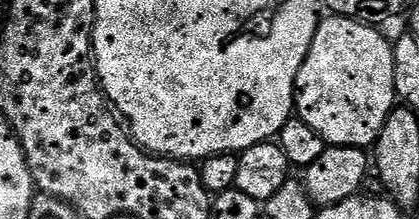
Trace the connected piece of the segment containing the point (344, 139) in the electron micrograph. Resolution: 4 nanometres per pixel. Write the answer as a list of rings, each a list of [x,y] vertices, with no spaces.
[[[324,17],[321,18],[320,24],[316,26],[314,41],[306,53],[306,61],[302,61],[302,69],[298,69],[298,77],[296,78],[296,106],[294,111],[299,119],[306,121],[306,125],[310,125],[310,129],[314,129],[314,133],[318,133],[318,137],[324,139],[325,144],[334,147],[371,148],[378,136],[380,136],[382,125],[386,125],[388,115],[397,106],[398,100],[396,98],[396,90],[394,89],[394,53],[392,52],[392,43],[380,31],[383,30],[362,23],[358,19],[346,19],[343,17]]]

